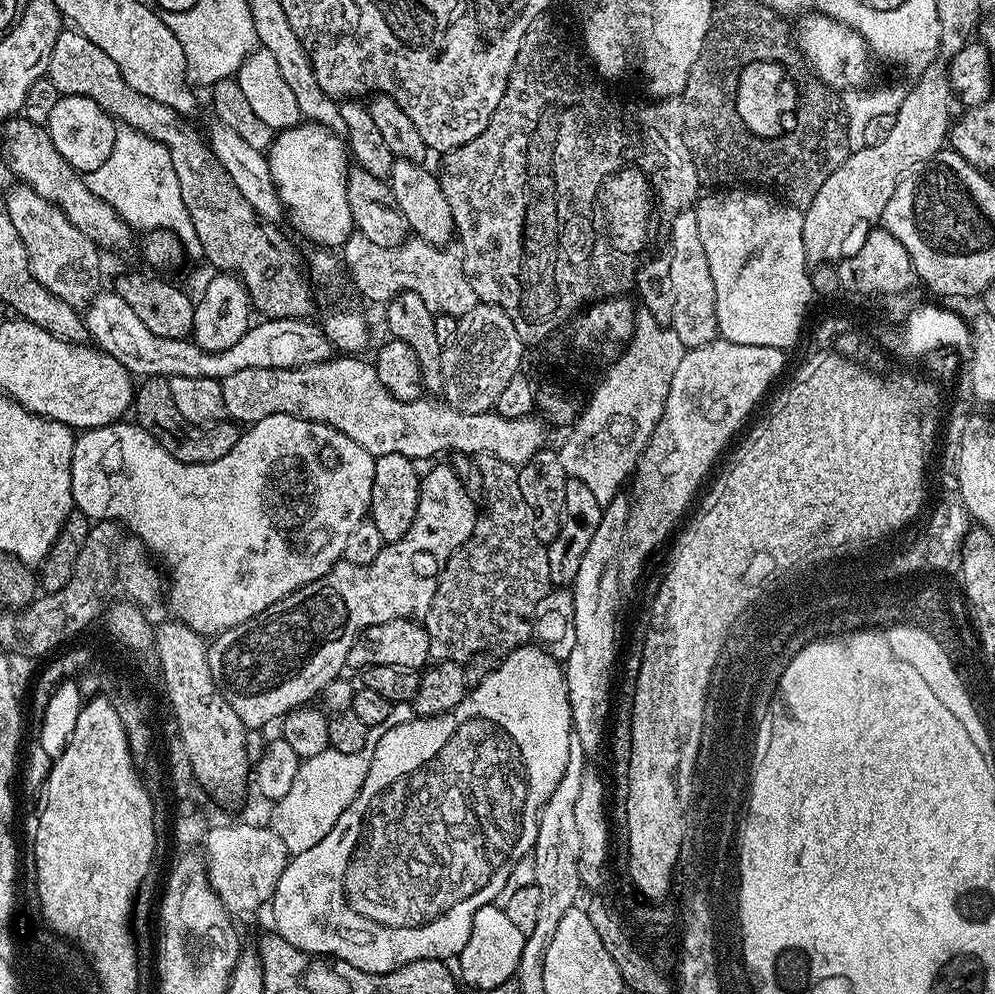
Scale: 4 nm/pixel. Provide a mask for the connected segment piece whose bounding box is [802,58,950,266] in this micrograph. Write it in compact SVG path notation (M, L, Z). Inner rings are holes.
M937 58L933 60L930 66L926 66L926 70L915 77L912 89L904 92L904 100L900 103L899 110L894 113L896 121L894 122L894 130L890 130L890 134L886 134L886 138L882 138L882 142L877 144L869 144L862 148L857 148L846 158L846 162L842 162L842 166L838 166L838 170L834 170L834 174L830 174L830 178L826 178L826 182L822 182L822 190L818 190L818 194L814 194L814 202L810 202L808 208L803 209L804 221L802 222L802 242L804 243L804 252L808 256L809 265L831 264L840 262L845 257L852 256L855 252L863 252L870 240L870 229L879 225L884 219L884 211L886 210L886 202L890 202L890 194L894 194L894 190L898 186L898 182L903 180L913 170L919 169L921 166L934 159L936 155L945 147L948 133L950 131L950 119L948 120L948 96L950 100L950 64L947 59Z

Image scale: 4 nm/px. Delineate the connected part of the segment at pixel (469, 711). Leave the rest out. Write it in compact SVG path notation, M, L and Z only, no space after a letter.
M532 642L516 648L513 652L507 653L507 655L497 663L496 668L490 674L486 674L486 678L482 678L482 682L478 682L476 688L465 692L462 702L458 702L458 706L454 706L454 710L450 710L441 716L421 716L419 718L413 718L410 722L402 722L398 726L388 728L386 734L382 734L382 738L378 738L378 746L374 750L374 762L370 762L370 770L366 774L366 782L361 786L358 798L354 798L354 802L350 802L350 806L344 811L342 818L338 818L334 830L330 830L330 834L326 834L326 838L322 838L322 842L318 842L318 846L310 846L310 850L295 853L295 855L289 859L288 865L282 870L282 878L278 878L278 886L274 890L270 901L272 924L276 927L273 928L275 935L281 936L287 944L294 946L299 952L307 952L316 958L331 958L333 961L341 964L349 964L352 968L357 968L370 974L393 972L395 968L401 968L403 964L409 964L415 960L443 960L448 962L451 961L451 956L452 959L459 957L462 946L466 946L466 938L470 938L470 926L474 922L474 914L482 906L486 906L495 901L496 895L506 886L506 882L510 878L515 864L535 849L540 810L550 798L550 794L554 794L558 782L564 777L566 762L568 761L568 751L573 742L574 733L572 730L570 702L568 701L568 687L564 681L564 669L561 661L556 660L549 652L544 651L543 648Z

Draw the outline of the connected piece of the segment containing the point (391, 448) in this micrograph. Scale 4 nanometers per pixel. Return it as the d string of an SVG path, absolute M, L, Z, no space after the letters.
M336 354L317 364L297 368L238 370L238 374L230 374L222 382L225 413L244 426L270 418L270 414L290 414L346 434L346 438L358 442L372 456L402 454L410 461L436 458L439 452L449 451L469 458L493 456L519 466L545 447L545 421L536 420L535 415L502 418L494 410L478 414L459 412L440 398L399 400L382 386L375 363L367 364L360 359L364 358Z

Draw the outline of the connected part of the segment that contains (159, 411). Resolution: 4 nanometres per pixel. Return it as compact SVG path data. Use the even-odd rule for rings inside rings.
M149 376L139 381L134 392L135 412L135 423L146 429L174 458L178 458L178 462L187 464L214 462L222 458L222 454L230 454L241 434L241 429L232 422L213 422L207 426L186 422L186 418L178 414L174 398L170 398L168 380L162 376Z

